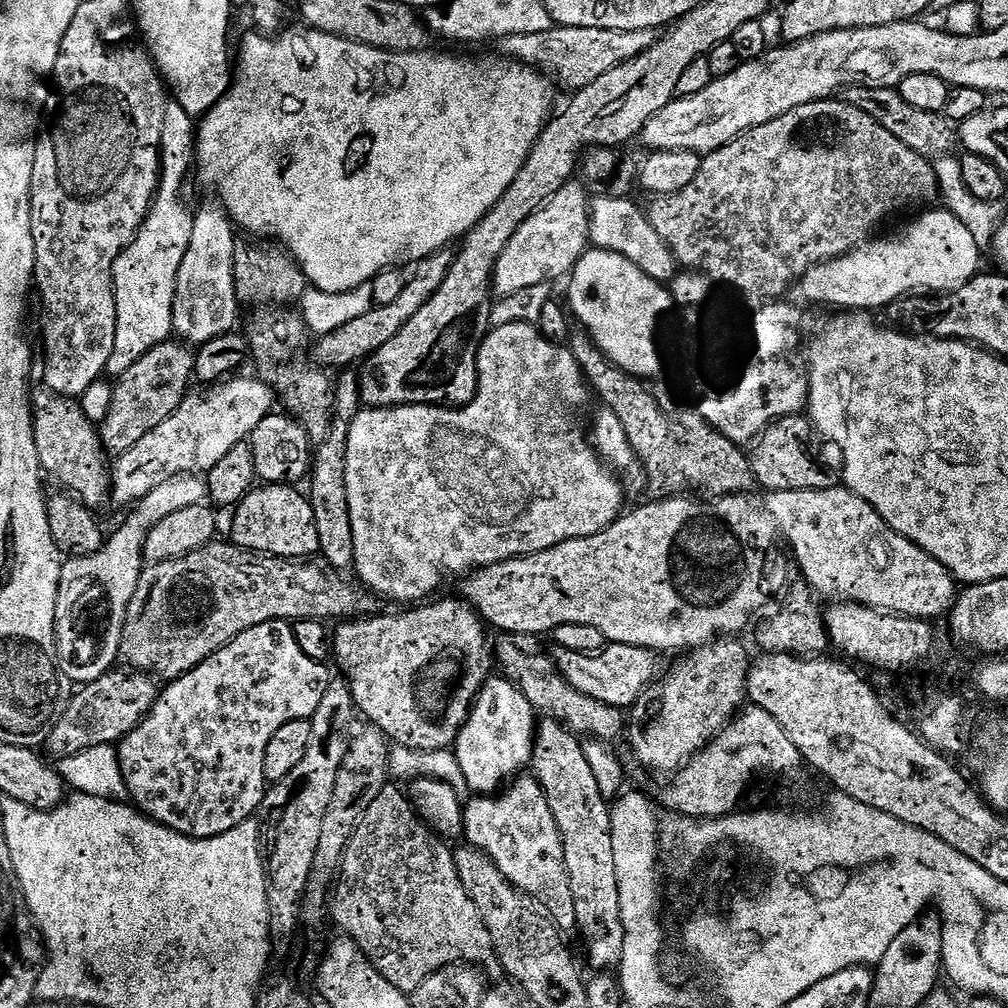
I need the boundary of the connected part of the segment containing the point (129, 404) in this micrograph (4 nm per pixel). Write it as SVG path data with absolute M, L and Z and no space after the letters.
M169 338L164 343L154 346L126 374L122 374L112 384L114 402L110 402L110 414L106 422L98 425L100 442L109 457L115 458L126 454L137 442L142 442L154 426L162 426L166 418L173 416L180 409L189 395L188 387L194 384L194 362L196 353L189 345Z

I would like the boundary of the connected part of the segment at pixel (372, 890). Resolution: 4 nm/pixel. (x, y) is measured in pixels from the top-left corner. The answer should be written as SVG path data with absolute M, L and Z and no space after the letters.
M385 788L374 802L370 802L370 810L366 810L358 830L350 838L330 897L331 919L344 927L343 935L359 946L378 974L382 974L382 978L386 978L386 982L399 992L415 992L430 974L447 964L484 964L483 971L489 977L499 977L502 969L496 958L490 930L486 930L486 922L482 922L478 906L474 906L460 881L455 851L420 819L409 797L403 791L395 792L394 788Z

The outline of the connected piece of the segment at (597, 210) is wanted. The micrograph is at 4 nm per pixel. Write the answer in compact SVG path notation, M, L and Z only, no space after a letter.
M596 196L591 201L590 240L602 250L610 250L614 254L622 254L622 258L630 258L638 270L642 270L650 278L661 282L670 282L676 277L678 265L674 254L658 238L658 230L649 222L647 215L635 204L632 198L606 198Z

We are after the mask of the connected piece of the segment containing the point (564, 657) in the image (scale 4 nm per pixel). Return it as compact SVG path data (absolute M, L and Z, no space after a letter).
M609 643L603 652L595 656L574 654L574 650L556 648L554 659L556 669L562 678L566 678L566 682L570 682L570 686L574 686L574 690L582 690L582 694L590 694L590 698L598 698L598 702L606 702L606 706L621 710L631 709L657 679L657 657L649 649L629 644Z

